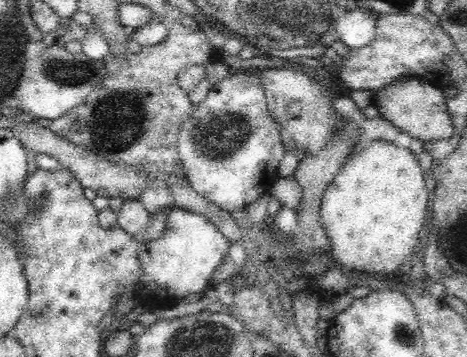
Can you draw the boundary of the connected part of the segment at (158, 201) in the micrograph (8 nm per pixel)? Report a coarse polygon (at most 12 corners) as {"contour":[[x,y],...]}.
{"contour":[[197,26],[102,59],[103,83],[50,130],[145,172],[174,204],[187,65],[219,59]]}

